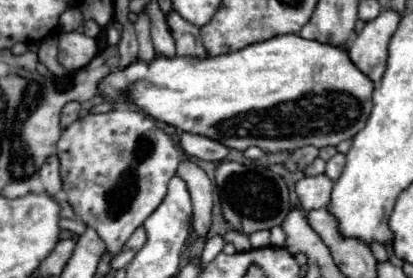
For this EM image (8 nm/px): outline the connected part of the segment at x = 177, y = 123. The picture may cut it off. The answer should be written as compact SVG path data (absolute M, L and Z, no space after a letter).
M279 35L233 53L209 55L203 59L179 55L155 55L151 63L135 59L127 67L113 71L99 81L99 95L115 103L133 103L149 117L173 125L179 131L205 135L229 149L245 151L247 147L257 145L267 153L293 151L305 145L321 149L353 139L365 127L371 113L371 93L373 81L351 63L345 47L307 41L299 35Z

